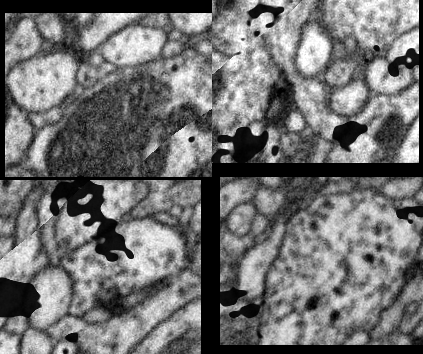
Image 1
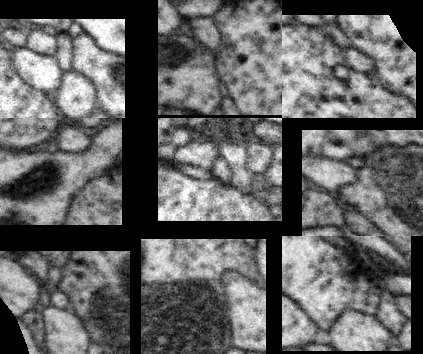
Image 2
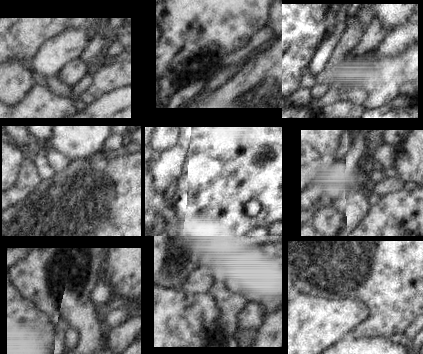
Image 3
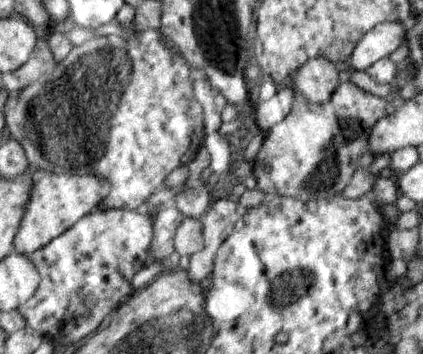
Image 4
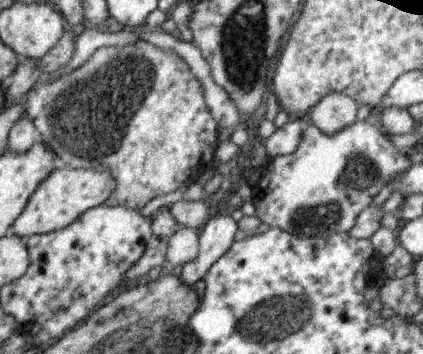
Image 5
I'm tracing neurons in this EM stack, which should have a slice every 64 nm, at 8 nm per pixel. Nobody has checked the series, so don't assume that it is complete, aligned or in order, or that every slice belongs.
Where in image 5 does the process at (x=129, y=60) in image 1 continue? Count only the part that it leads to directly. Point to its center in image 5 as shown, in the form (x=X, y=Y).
(x=129, y=3)

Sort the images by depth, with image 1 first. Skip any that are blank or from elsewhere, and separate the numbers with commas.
1, 2, 3, 4, 5

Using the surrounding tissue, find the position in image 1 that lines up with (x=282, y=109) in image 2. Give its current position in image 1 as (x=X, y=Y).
(x=327, y=264)

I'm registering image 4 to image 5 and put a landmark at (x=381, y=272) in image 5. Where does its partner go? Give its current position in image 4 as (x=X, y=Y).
(x=390, y=223)

